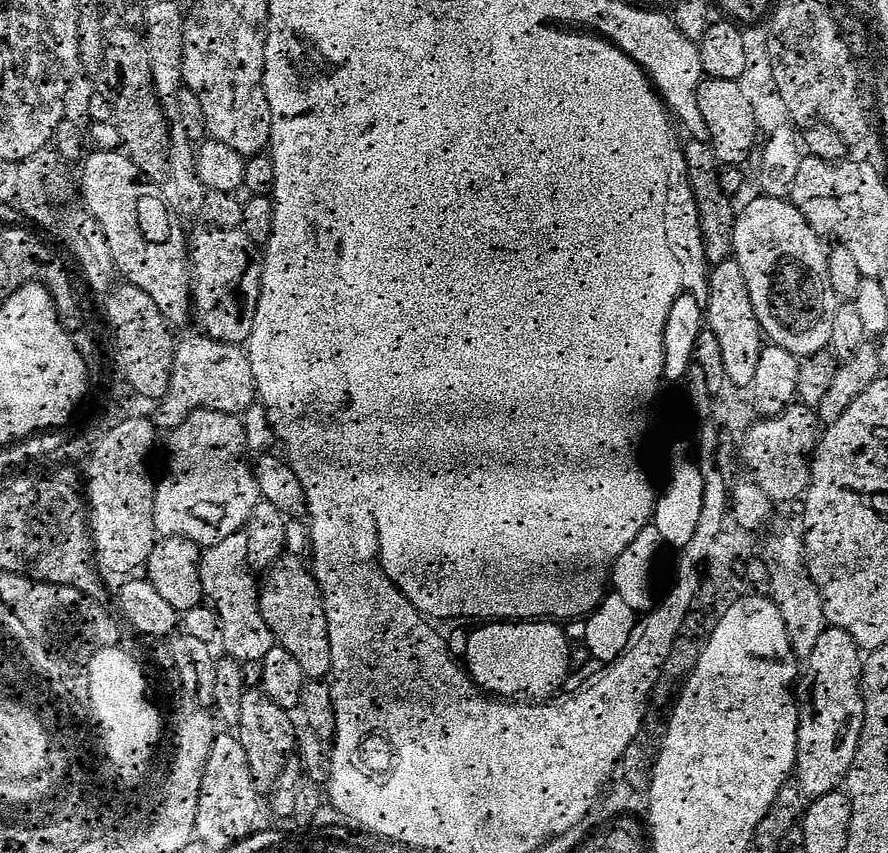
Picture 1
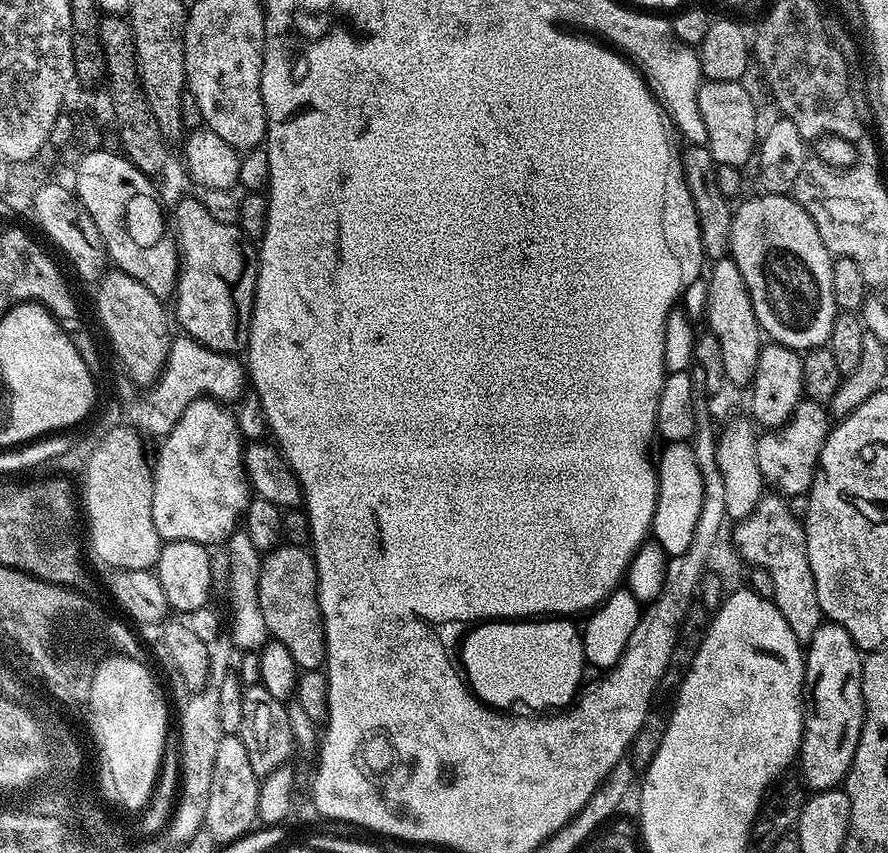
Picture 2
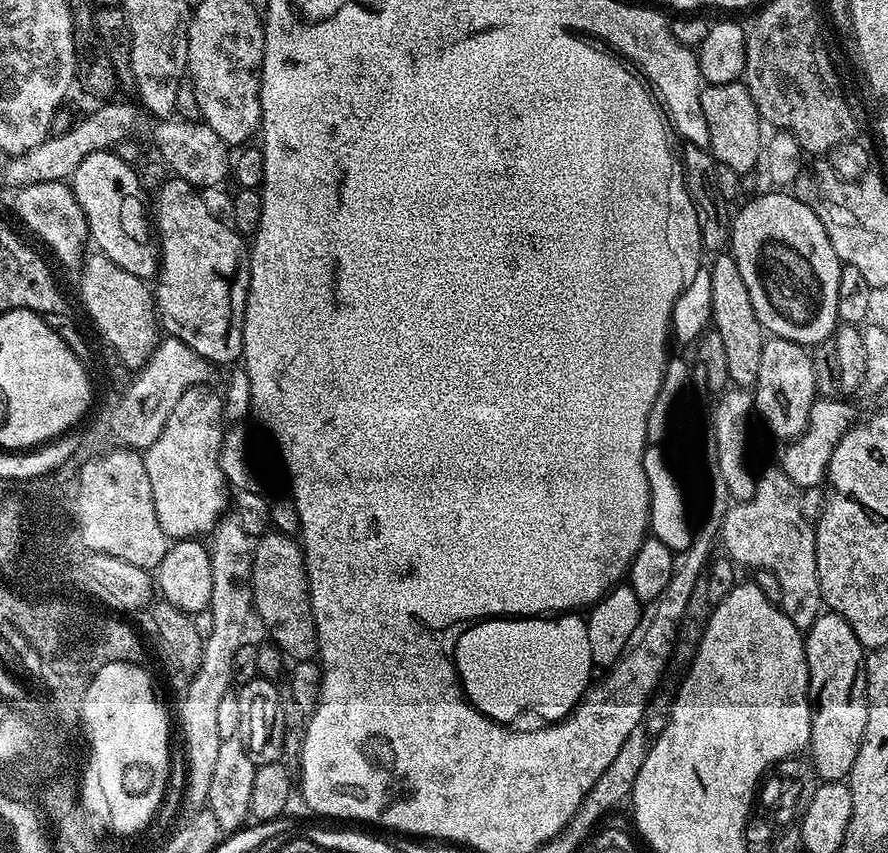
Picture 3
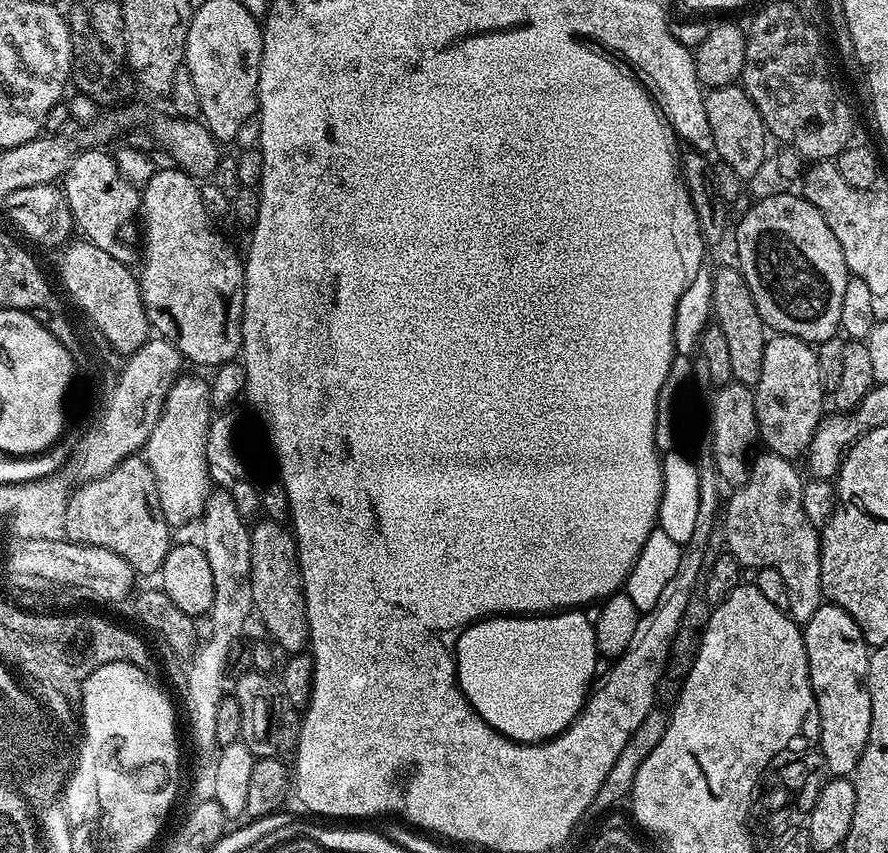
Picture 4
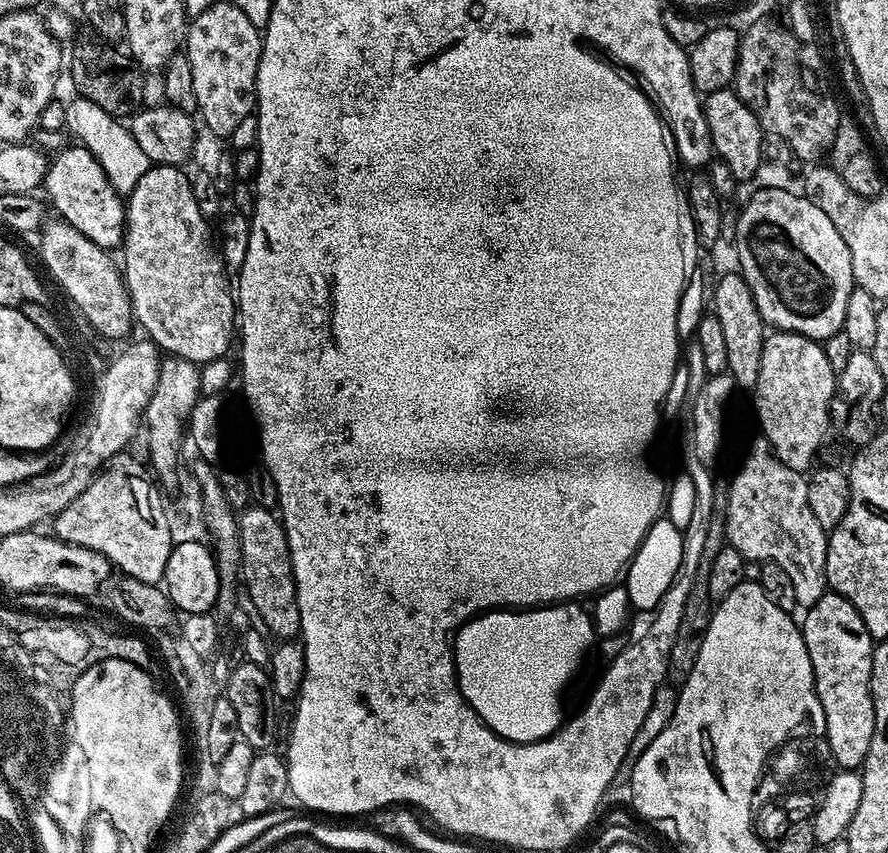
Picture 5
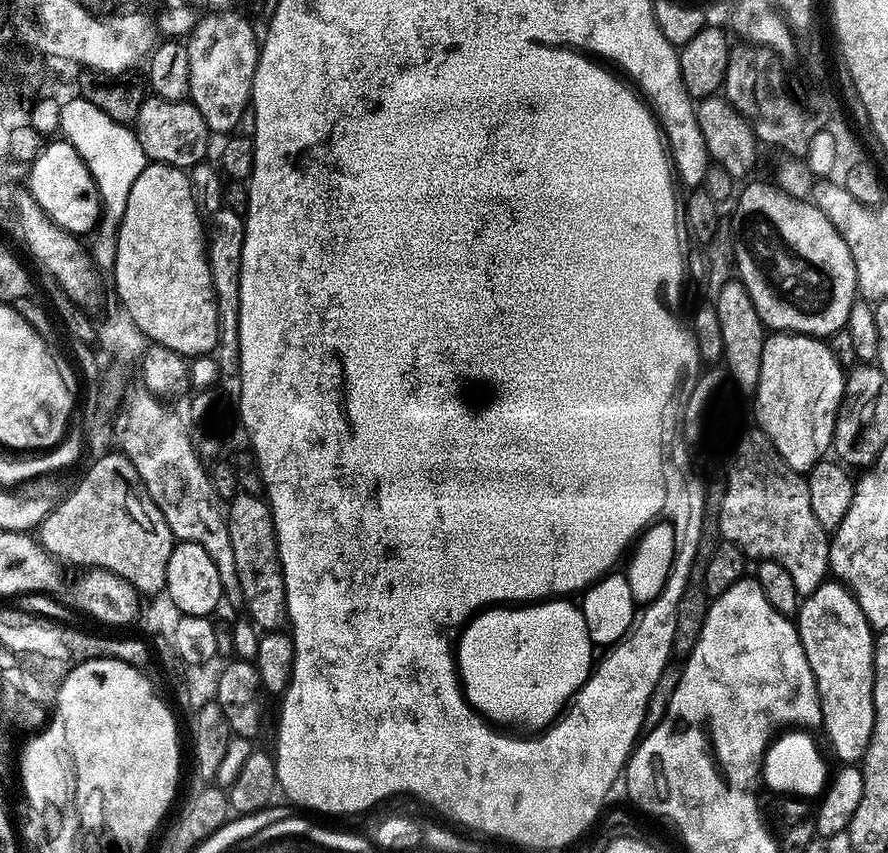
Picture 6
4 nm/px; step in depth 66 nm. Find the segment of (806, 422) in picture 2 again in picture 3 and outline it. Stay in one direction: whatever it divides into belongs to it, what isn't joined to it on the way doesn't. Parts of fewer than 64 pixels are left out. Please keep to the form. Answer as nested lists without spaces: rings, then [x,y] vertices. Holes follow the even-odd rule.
[[[820,396],[810,410],[810,418],[806,430],[795,440],[783,445],[784,453],[778,460],[778,467],[802,490],[805,488],[819,488],[825,483],[828,475],[828,463],[834,454],[834,448],[844,435],[857,423],[856,408],[847,404],[847,399]]]

